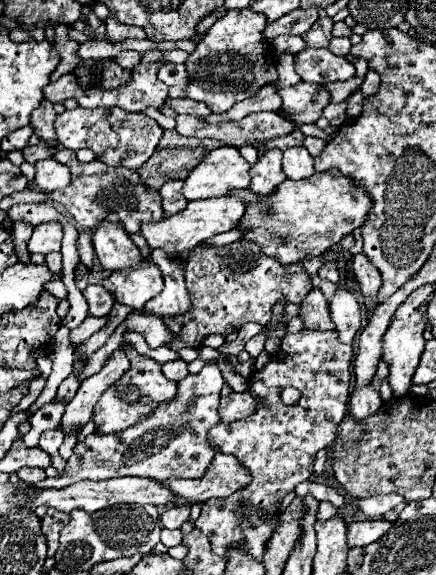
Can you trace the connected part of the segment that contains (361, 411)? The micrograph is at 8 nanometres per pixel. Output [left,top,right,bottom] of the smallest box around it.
[350,387,382,423]

